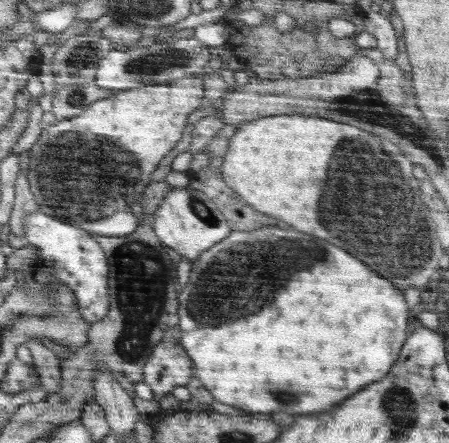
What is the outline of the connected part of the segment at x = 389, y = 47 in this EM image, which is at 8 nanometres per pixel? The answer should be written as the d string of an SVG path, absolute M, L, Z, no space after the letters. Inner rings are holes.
M370 11L365 14L364 31L376 37L378 50L388 58L396 60L398 56L398 39L392 22L382 15L381 12Z

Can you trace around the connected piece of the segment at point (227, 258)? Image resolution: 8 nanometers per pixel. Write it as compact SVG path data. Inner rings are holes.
M264 226L252 232L232 232L226 239L212 248L204 250L198 259L191 264L189 281L179 295L180 319L177 327L182 332L179 344L191 357L194 363L194 376L202 382L204 388L212 394L215 401L222 402L234 408L240 408L240 413L266 414L266 412L288 412L288 414L316 414L328 412L338 402L350 398L364 386L378 382L392 368L404 340L408 338L408 308L402 294L392 286L390 280L380 278L376 272L368 270L358 258L346 254L344 250L330 246L328 242L314 238L310 234L298 232L294 228L278 228ZM278 248L288 248L292 252L278 256Z

